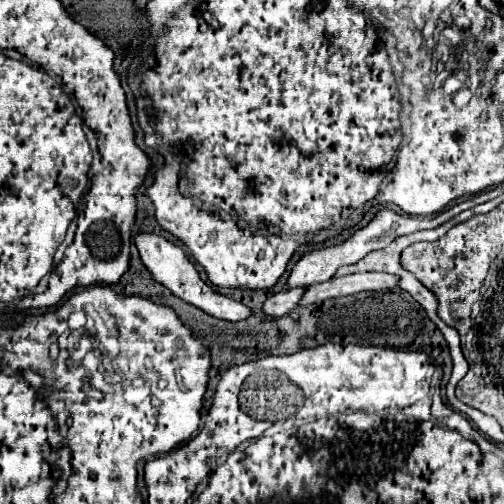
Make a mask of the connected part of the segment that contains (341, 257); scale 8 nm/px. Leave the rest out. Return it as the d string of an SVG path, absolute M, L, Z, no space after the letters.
M478 194L466 202L460 202L460 204L454 204L454 208L448 208L448 210L442 210L436 214L436 218L420 218L420 216L402 216L390 208L382 208L378 210L378 214L360 230L356 230L354 234L350 234L346 240L334 244L334 246L326 246L326 248L316 248L316 250L310 250L306 252L292 268L288 280L286 280L286 288L308 288L308 286L314 286L314 284L320 284L320 282L326 282L334 276L334 272L340 268L340 266L346 266L346 264L356 264L358 260L362 260L368 252L372 250L380 250L384 246L388 246L396 236L402 236L402 234L410 234L410 232L416 232L416 230L426 230L426 228L436 228L440 224L444 224L446 220L450 220L452 216L460 214L462 210L468 210L480 202L486 202L486 200L492 200L494 196L492 194Z

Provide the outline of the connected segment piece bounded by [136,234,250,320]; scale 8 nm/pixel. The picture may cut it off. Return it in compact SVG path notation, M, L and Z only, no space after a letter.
M138 234L136 236L136 248L140 252L140 258L142 258L144 266L154 276L154 280L164 284L172 294L176 294L184 302L188 302L188 304L192 304L192 306L196 306L196 308L200 308L200 310L204 310L204 312L208 312L208 314L212 314L216 318L222 318L222 320L244 320L246 316L250 316L250 310L244 304L220 294L216 290L210 290L210 286L200 278L194 264L184 254L184 250L180 250L172 242L164 240L162 236Z

